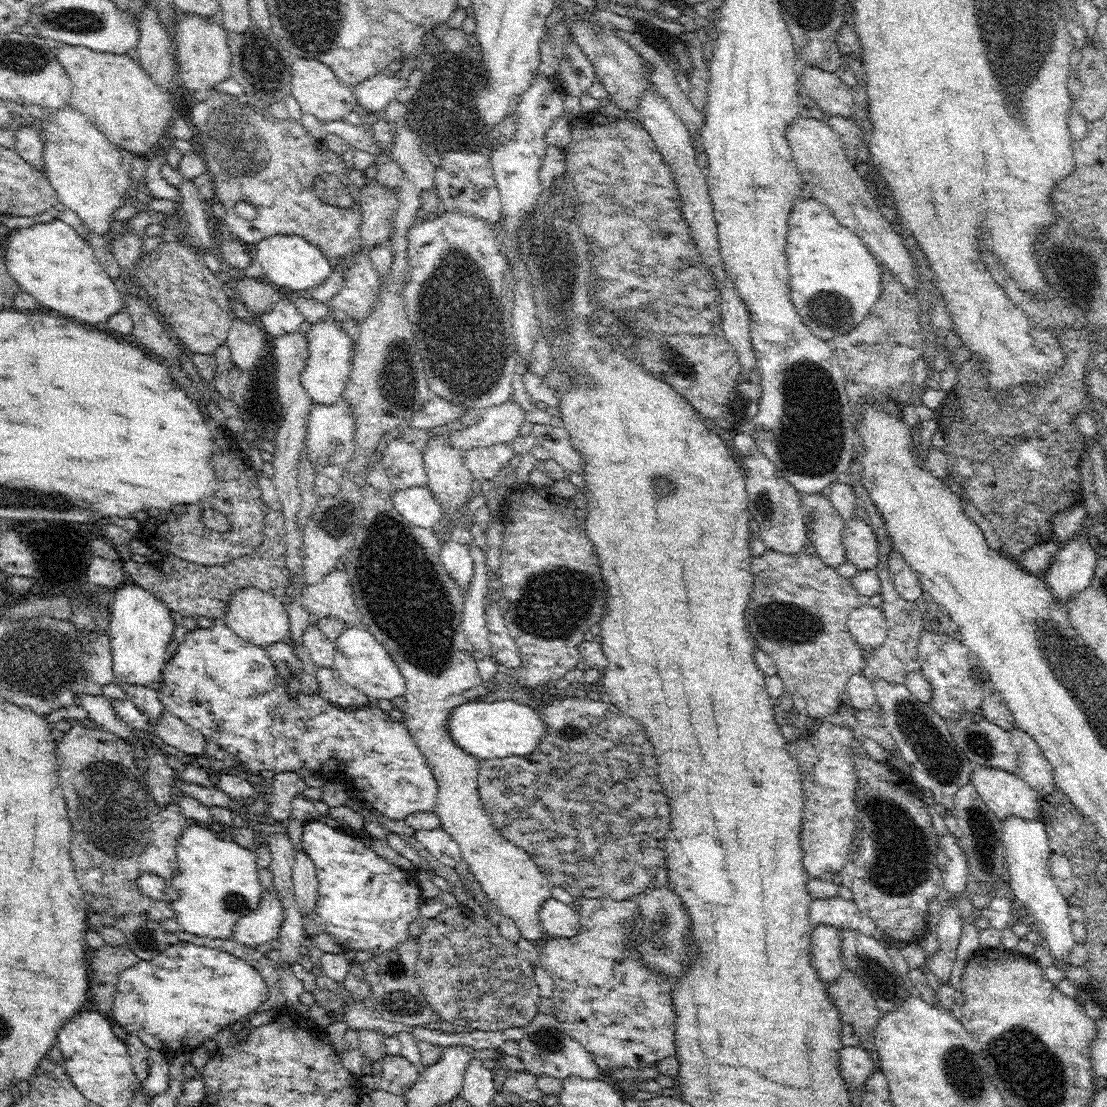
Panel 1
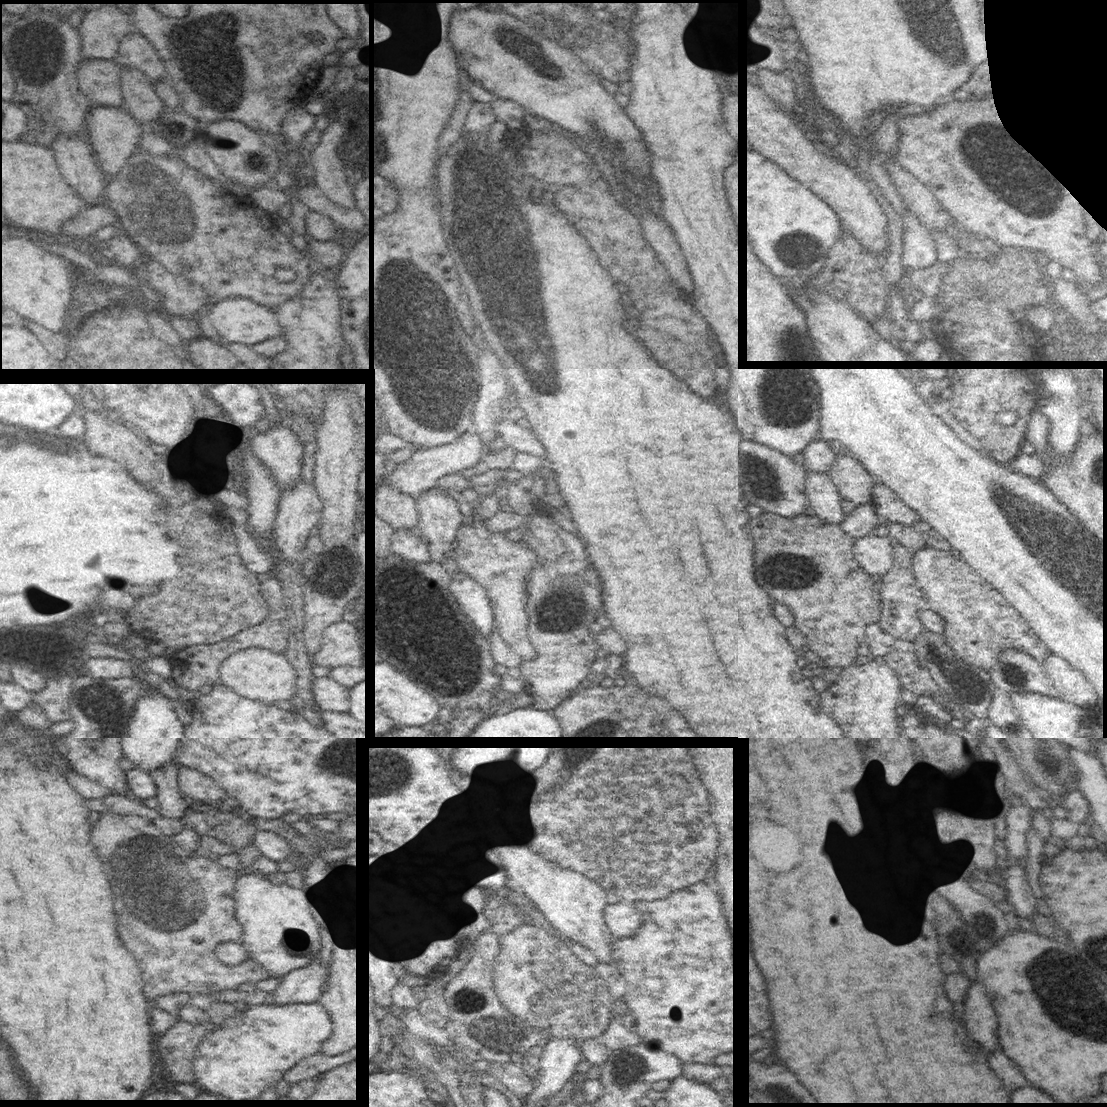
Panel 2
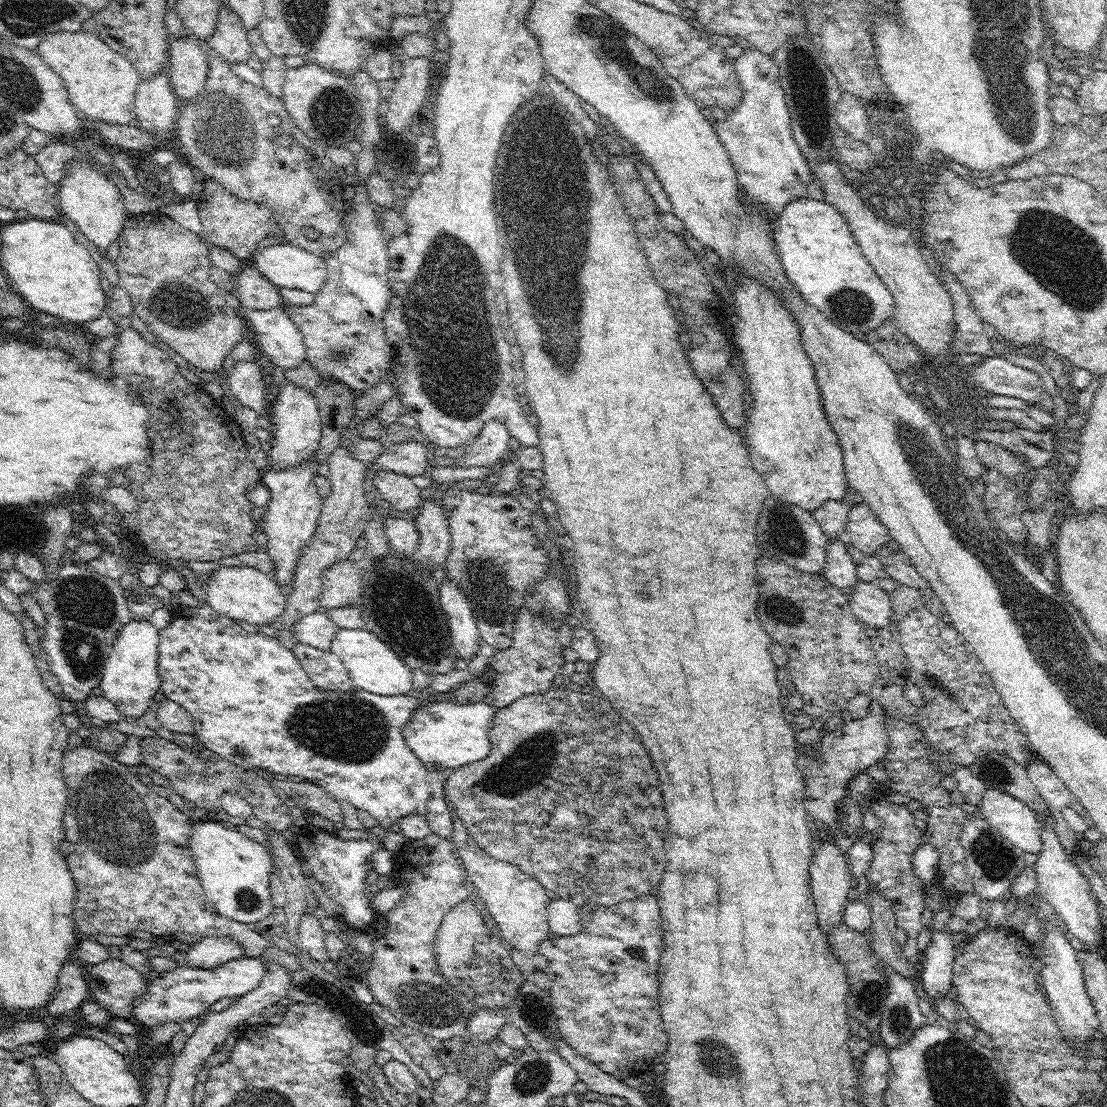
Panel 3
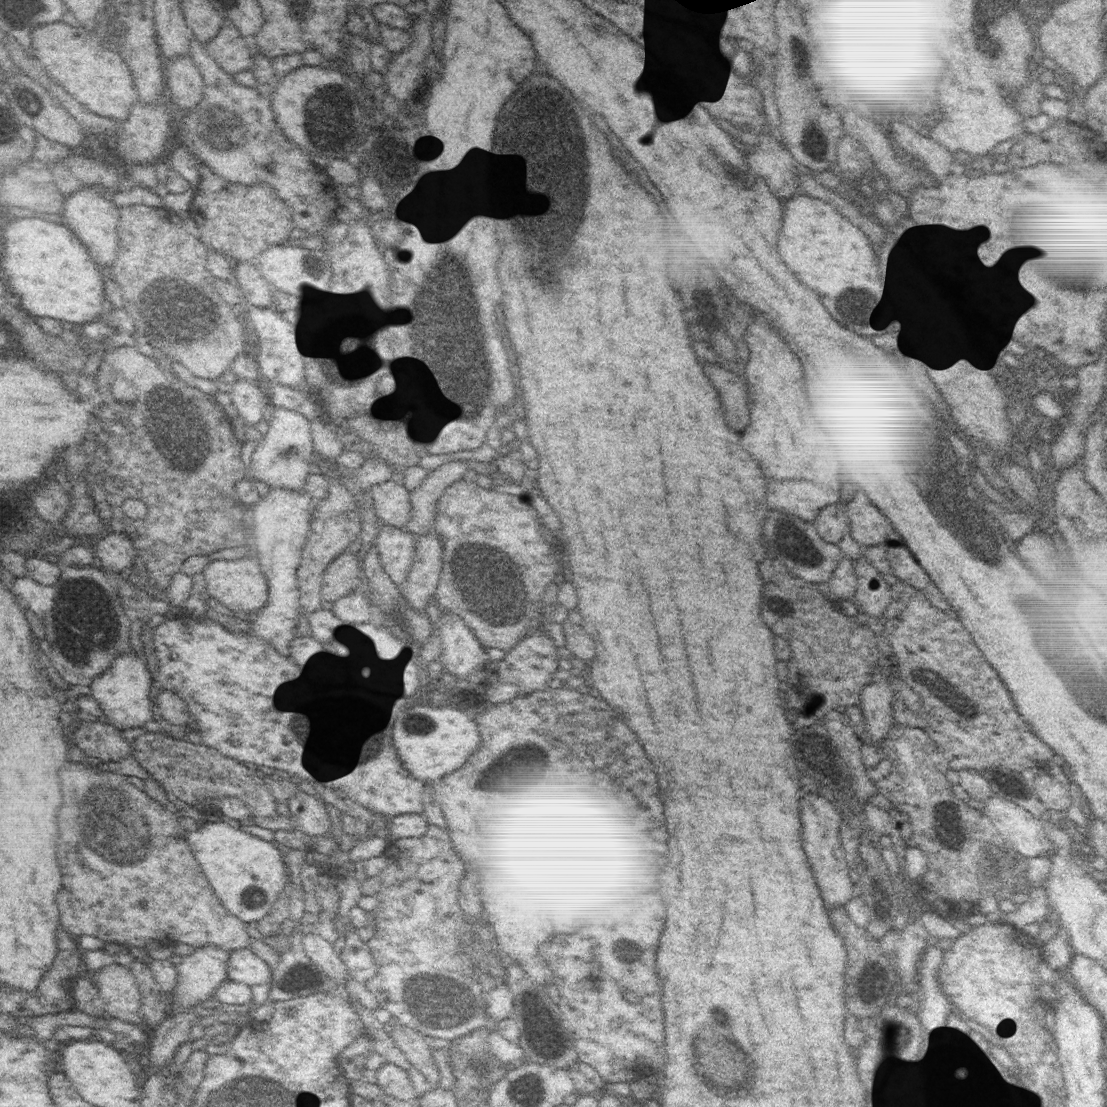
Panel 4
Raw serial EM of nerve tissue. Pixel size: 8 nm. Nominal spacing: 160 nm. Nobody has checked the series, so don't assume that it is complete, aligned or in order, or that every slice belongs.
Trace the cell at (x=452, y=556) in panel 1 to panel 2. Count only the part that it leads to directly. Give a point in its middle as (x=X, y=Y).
(x=474, y=601)

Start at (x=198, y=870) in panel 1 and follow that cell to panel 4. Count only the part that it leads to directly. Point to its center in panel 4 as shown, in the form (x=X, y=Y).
(x=249, y=876)

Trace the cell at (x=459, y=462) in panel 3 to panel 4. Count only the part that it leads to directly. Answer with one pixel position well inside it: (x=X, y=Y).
(x=423, y=502)

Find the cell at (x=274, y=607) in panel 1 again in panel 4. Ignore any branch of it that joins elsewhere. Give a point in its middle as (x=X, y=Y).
(x=241, y=584)

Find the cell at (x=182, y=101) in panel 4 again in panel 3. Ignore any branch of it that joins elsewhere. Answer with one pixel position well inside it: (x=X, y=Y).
(x=187, y=66)

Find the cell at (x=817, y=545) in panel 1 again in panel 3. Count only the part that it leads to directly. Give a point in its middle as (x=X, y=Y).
(x=841, y=572)

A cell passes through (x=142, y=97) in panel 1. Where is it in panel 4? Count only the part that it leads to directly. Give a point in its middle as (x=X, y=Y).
(x=98, y=77)

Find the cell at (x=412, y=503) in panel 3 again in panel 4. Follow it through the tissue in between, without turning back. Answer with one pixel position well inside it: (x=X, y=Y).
(x=391, y=503)

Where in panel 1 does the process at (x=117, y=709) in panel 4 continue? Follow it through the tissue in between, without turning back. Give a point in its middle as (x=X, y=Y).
(x=140, y=628)

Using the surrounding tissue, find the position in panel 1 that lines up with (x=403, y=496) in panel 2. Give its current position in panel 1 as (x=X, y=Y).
(x=411, y=469)

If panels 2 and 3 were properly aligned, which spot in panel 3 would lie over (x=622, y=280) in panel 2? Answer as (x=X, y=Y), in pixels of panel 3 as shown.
(x=667, y=294)

